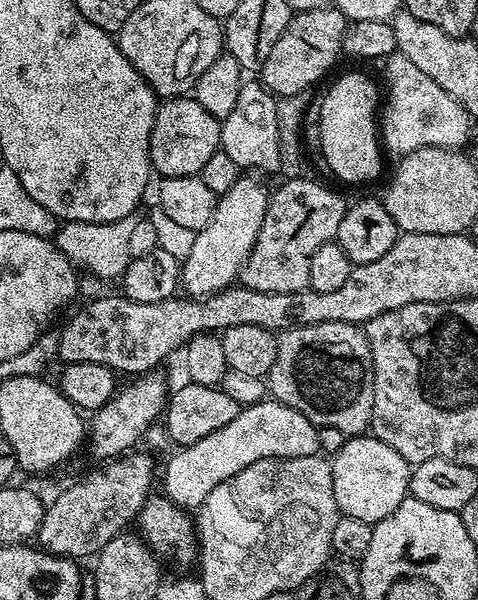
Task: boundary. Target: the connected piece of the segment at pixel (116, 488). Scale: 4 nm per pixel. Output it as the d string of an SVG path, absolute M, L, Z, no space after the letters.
M140 449L133 450L123 457L117 457L111 461L105 462L97 471L92 471L89 475L81 477L77 483L72 483L64 492L61 493L52 503L51 501L45 508L42 525L36 534L37 544L46 551L54 555L61 555L67 559L77 561L91 560L100 554L100 551L116 535L125 530L128 522L135 520L145 503L150 498L148 489L152 485L152 474L156 467L152 464L152 459L148 455L143 455Z

